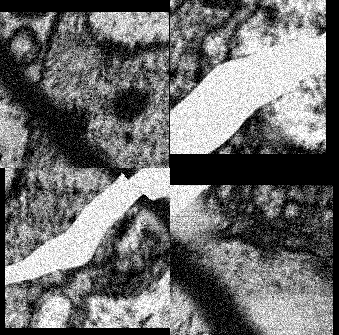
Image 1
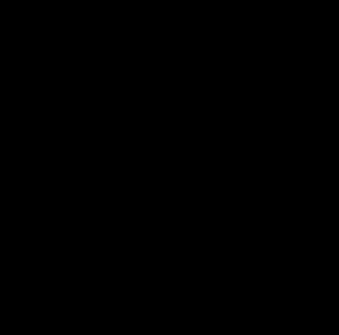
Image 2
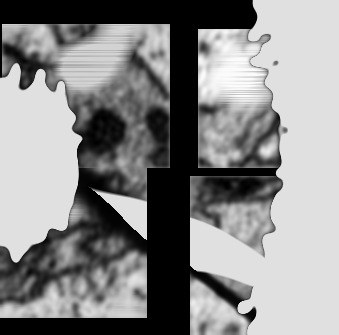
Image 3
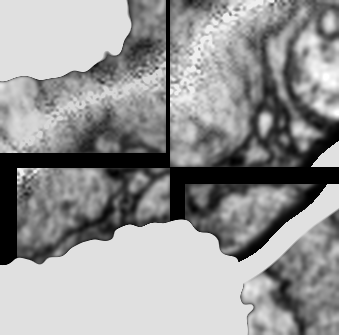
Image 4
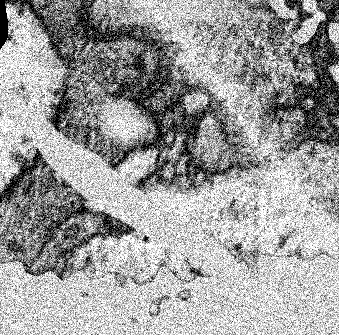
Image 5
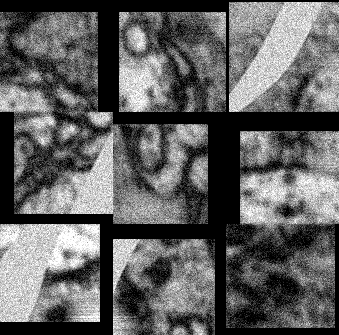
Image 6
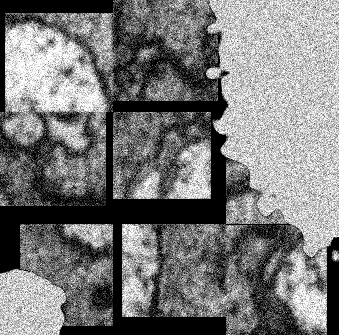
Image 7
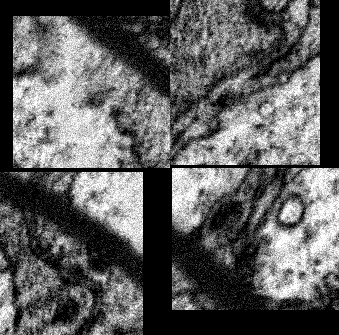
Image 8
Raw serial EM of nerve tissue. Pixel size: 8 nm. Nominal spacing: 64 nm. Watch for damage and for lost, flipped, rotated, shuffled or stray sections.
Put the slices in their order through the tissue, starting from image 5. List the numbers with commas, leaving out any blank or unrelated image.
5, 7, 1, 4, 6, 8, 3

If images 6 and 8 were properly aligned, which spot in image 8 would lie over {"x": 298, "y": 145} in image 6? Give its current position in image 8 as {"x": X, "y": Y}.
{"x": 48, "y": 41}

